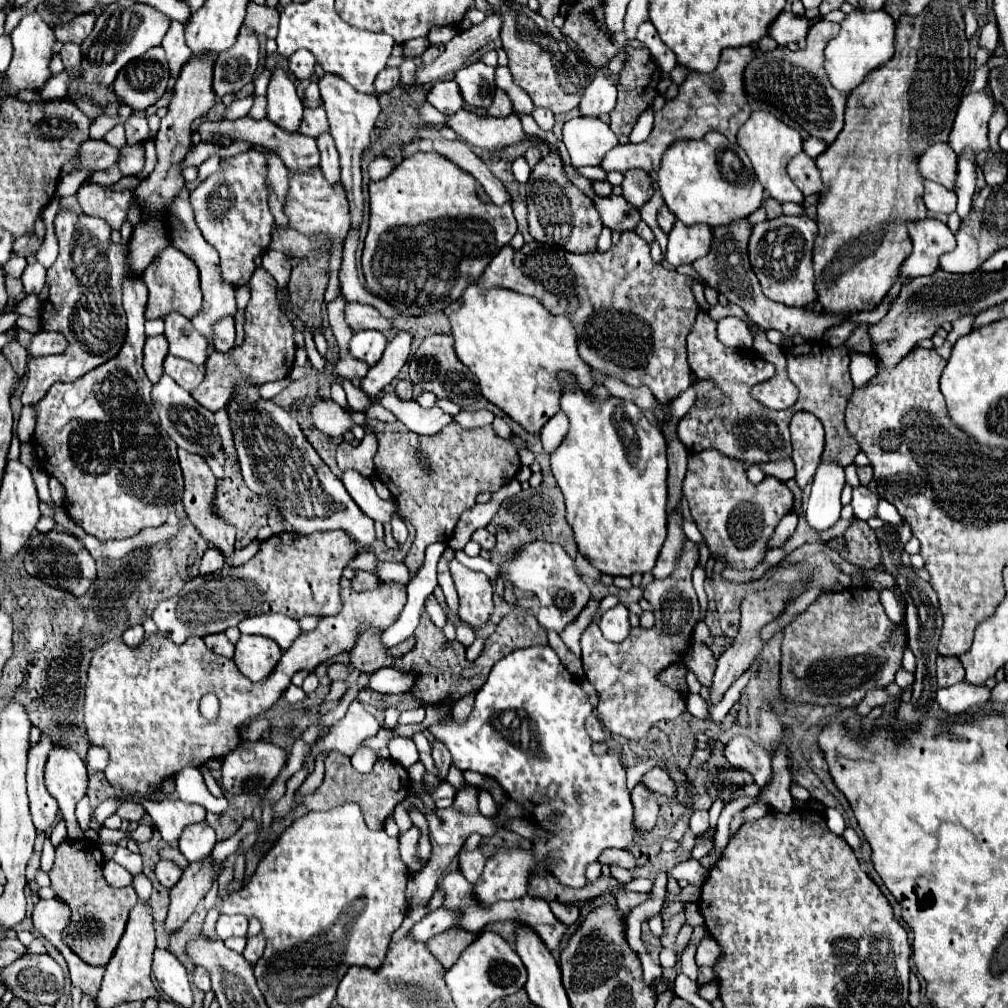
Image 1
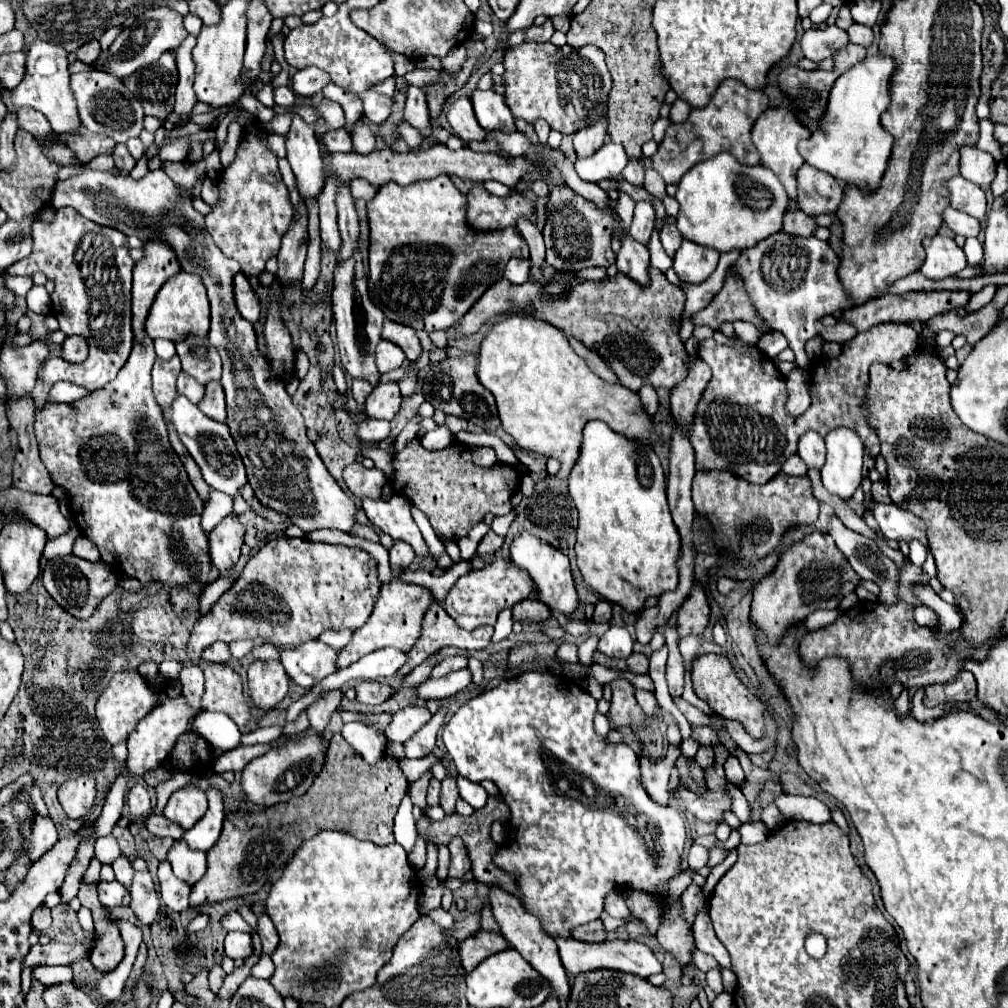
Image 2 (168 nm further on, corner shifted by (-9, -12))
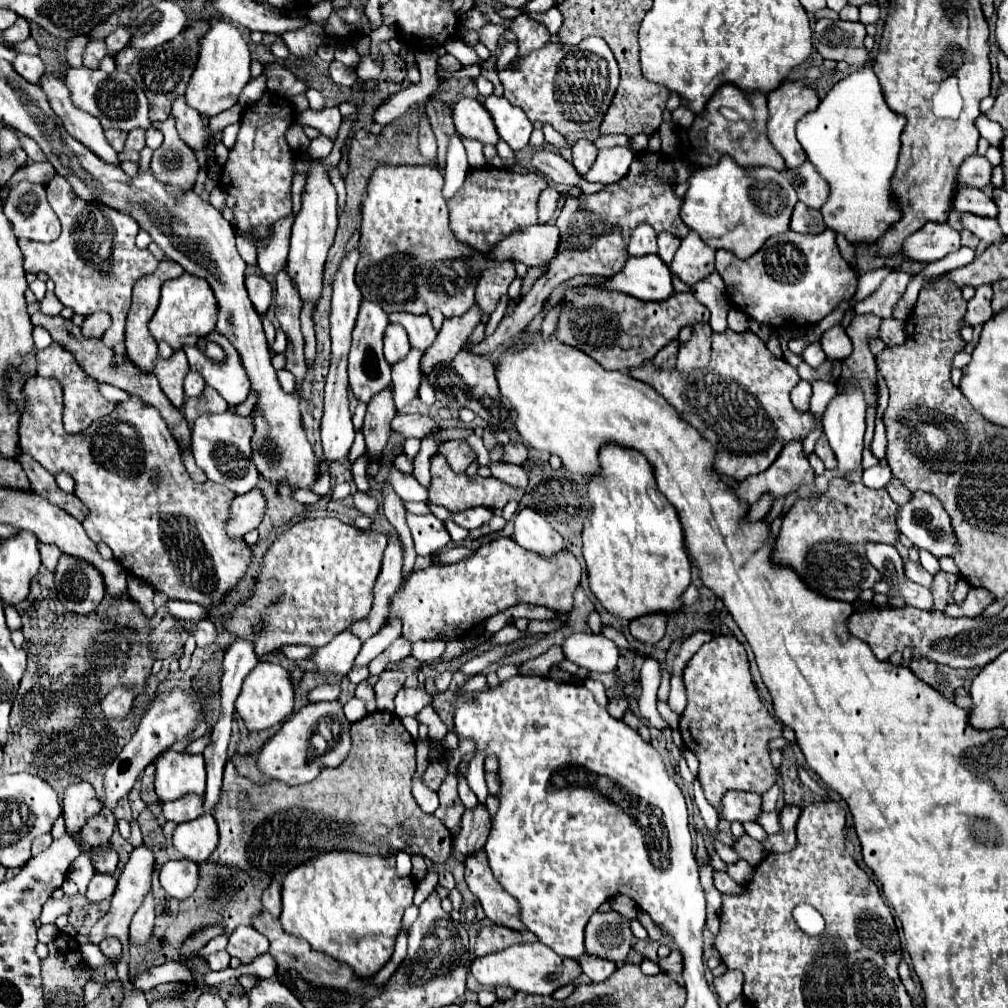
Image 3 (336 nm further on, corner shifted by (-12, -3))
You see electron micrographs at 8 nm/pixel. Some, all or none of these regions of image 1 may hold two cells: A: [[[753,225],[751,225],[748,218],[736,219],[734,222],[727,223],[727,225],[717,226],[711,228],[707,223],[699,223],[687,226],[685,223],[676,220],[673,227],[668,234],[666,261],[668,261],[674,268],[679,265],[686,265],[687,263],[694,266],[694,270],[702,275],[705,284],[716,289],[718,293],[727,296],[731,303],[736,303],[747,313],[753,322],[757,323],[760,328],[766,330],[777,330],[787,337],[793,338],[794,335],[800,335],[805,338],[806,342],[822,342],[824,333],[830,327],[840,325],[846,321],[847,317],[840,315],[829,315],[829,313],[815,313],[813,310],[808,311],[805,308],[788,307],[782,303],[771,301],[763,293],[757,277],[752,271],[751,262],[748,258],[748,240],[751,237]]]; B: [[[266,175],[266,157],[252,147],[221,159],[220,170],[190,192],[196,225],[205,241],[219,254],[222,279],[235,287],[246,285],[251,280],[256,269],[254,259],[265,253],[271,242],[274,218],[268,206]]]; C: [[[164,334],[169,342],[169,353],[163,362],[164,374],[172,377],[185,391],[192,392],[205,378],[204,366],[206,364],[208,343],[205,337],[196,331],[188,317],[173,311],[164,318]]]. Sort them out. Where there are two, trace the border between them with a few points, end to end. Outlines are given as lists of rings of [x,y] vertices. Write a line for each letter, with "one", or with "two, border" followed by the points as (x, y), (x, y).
A: two, border (712, 228), (708, 252), (691, 263)
B: one
C: two, border (170, 354), (190, 360), (202, 367)

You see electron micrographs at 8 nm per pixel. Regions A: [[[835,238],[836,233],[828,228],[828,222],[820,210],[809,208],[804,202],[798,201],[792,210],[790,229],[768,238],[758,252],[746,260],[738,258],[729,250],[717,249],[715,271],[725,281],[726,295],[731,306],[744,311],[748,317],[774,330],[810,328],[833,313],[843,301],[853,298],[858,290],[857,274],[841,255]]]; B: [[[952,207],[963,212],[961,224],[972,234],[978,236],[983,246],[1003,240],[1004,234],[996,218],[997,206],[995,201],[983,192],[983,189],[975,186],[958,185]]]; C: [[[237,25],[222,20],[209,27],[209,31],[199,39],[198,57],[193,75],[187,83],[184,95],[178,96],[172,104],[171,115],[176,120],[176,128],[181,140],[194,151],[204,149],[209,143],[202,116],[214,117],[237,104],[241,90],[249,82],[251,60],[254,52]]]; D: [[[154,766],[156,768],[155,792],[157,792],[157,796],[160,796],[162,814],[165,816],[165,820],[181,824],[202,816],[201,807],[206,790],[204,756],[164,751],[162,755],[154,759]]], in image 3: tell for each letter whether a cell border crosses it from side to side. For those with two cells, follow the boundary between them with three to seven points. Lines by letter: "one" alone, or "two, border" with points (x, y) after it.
A: two, border (827, 226), (823, 231), (817, 233), (789, 229)
B: two, border (963, 212), (969, 211), (982, 216), (995, 217)
C: two, border (184, 94), (185, 101), (202, 115)
D: two, border (203, 797), (188, 794), (177, 800), (163, 801), (161, 803)

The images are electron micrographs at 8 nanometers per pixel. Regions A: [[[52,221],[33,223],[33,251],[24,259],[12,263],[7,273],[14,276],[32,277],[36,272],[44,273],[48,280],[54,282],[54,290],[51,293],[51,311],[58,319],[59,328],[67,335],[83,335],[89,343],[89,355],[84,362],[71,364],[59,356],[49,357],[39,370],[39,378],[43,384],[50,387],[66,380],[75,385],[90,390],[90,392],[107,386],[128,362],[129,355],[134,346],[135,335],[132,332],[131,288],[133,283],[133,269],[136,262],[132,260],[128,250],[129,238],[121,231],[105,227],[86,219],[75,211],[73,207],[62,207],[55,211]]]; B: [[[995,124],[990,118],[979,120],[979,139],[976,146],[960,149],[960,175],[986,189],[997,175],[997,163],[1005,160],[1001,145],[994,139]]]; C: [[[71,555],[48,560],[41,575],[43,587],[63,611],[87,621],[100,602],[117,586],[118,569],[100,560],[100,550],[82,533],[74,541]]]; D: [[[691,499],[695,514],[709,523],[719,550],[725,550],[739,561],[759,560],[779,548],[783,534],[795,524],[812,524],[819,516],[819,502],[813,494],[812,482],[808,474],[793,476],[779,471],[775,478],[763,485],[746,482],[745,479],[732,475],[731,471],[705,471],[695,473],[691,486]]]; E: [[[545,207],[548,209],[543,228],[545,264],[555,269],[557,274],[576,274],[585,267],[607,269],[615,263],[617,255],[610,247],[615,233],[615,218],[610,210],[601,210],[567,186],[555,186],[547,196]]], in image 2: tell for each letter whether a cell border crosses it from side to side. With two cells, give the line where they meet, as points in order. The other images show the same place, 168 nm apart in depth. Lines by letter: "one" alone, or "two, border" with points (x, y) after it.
A: one
B: two, border (975, 146), (989, 153), (997, 162)
C: two, border (71, 554), (92, 562), (99, 560)
D: one
E: one

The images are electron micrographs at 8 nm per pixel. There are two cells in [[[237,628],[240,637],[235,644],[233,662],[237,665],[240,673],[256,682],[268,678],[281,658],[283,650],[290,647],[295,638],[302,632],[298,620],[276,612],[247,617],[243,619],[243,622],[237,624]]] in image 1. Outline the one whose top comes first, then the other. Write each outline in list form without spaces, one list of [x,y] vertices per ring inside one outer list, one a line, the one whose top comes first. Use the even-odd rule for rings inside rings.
[[[271,612],[247,617],[237,624],[240,634],[267,637],[278,643],[281,650],[292,645],[295,638],[301,634],[299,622],[292,617]]]
[[[240,634],[235,644],[233,662],[238,671],[251,681],[262,681],[273,672],[283,650],[267,637]]]

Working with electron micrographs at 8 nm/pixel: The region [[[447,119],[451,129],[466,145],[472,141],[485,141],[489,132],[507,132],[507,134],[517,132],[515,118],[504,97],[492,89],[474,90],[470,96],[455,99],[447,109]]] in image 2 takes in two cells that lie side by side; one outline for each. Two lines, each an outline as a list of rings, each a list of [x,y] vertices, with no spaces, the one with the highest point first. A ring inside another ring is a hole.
[[[474,90],[470,95],[477,123],[487,133],[517,132],[514,116],[502,95],[494,90]]]
[[[460,96],[447,109],[447,121],[454,133],[467,145],[472,141],[485,141],[488,133],[477,123],[470,96]]]

